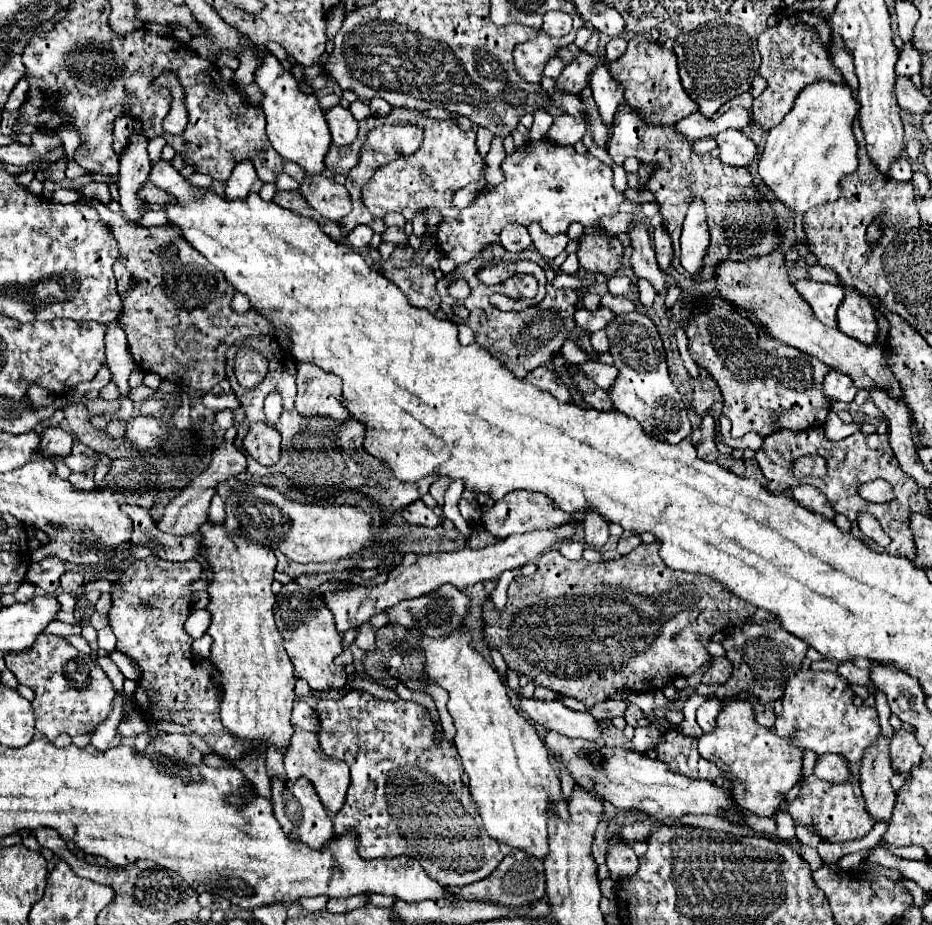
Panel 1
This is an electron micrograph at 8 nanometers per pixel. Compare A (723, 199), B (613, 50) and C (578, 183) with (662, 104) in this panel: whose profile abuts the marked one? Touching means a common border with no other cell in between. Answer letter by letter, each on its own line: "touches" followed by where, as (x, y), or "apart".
A: touches (645, 119)
B: touches (622, 55)
C: apart

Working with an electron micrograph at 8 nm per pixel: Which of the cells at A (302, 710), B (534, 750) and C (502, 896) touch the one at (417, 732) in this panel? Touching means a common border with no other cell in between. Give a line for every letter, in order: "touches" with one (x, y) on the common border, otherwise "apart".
A: touches (316, 716)
B: touches (481, 817)
C: touches (477, 880)

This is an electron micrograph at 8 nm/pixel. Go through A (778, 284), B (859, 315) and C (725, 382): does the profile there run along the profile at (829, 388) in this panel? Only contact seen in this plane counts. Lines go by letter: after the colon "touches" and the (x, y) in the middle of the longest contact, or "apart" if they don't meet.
A: touches (847, 375)
B: apart
C: touches (822, 389)

